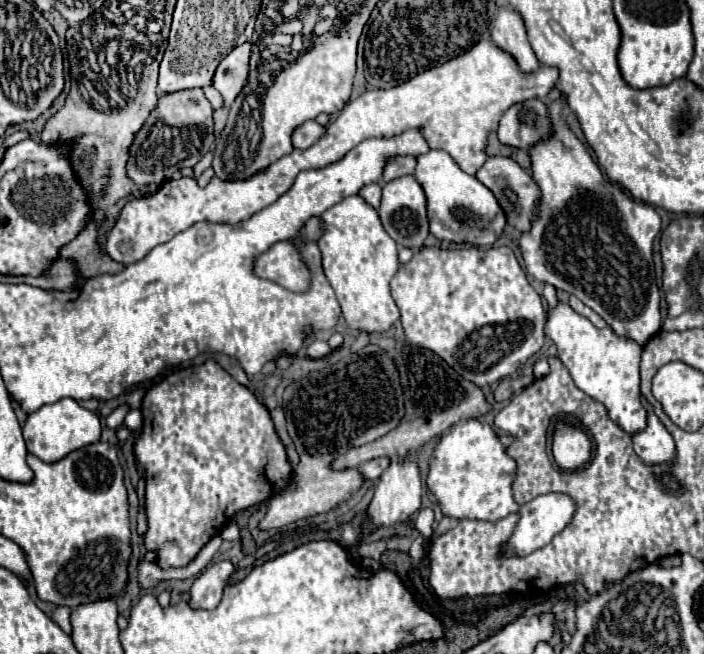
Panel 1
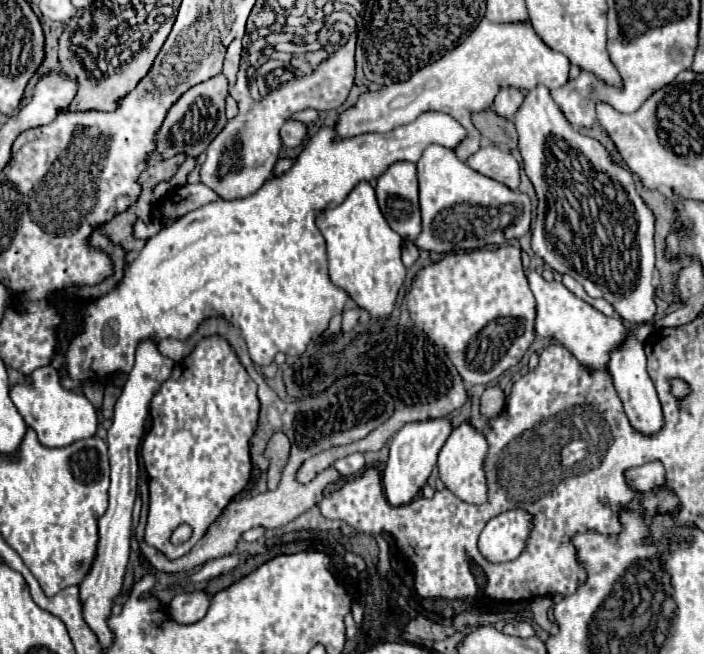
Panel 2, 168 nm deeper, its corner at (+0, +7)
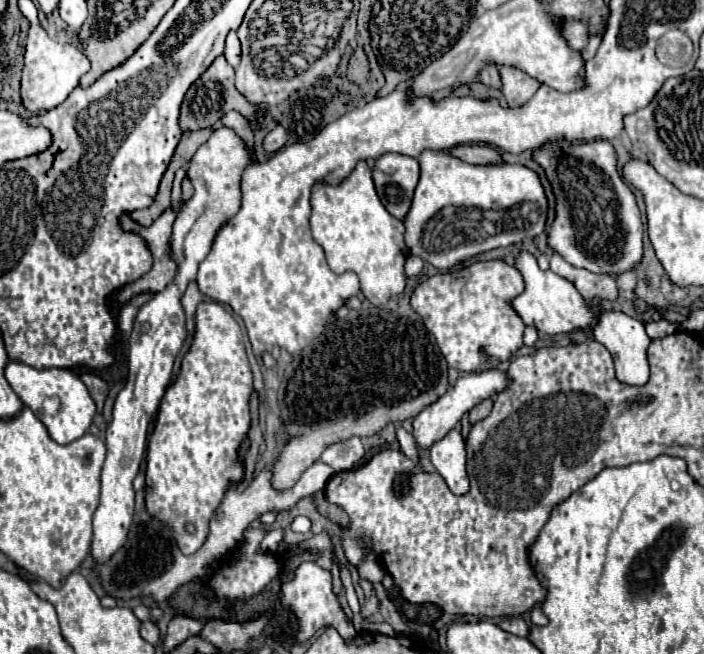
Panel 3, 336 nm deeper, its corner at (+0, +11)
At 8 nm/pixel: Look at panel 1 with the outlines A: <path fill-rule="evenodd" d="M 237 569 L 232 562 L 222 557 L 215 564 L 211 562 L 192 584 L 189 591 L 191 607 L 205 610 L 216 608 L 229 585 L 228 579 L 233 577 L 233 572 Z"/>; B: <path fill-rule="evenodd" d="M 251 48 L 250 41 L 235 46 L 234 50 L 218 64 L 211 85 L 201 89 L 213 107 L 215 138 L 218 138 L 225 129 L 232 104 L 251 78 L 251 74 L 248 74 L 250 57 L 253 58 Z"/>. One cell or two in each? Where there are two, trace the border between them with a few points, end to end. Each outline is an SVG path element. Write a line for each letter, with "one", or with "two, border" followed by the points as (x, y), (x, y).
A: one
B: two, border (211, 86), (215, 88), (222, 99), (222, 103), (213, 109)

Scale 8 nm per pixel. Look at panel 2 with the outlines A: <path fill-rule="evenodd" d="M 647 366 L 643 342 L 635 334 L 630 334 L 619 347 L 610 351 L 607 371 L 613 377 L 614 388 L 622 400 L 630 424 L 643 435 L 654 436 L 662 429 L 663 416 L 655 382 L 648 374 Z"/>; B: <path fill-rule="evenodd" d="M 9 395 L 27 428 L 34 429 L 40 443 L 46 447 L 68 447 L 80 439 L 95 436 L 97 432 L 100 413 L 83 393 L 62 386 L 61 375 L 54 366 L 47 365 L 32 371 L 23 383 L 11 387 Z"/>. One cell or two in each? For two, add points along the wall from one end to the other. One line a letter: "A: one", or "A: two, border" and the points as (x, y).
A: one
B: one

